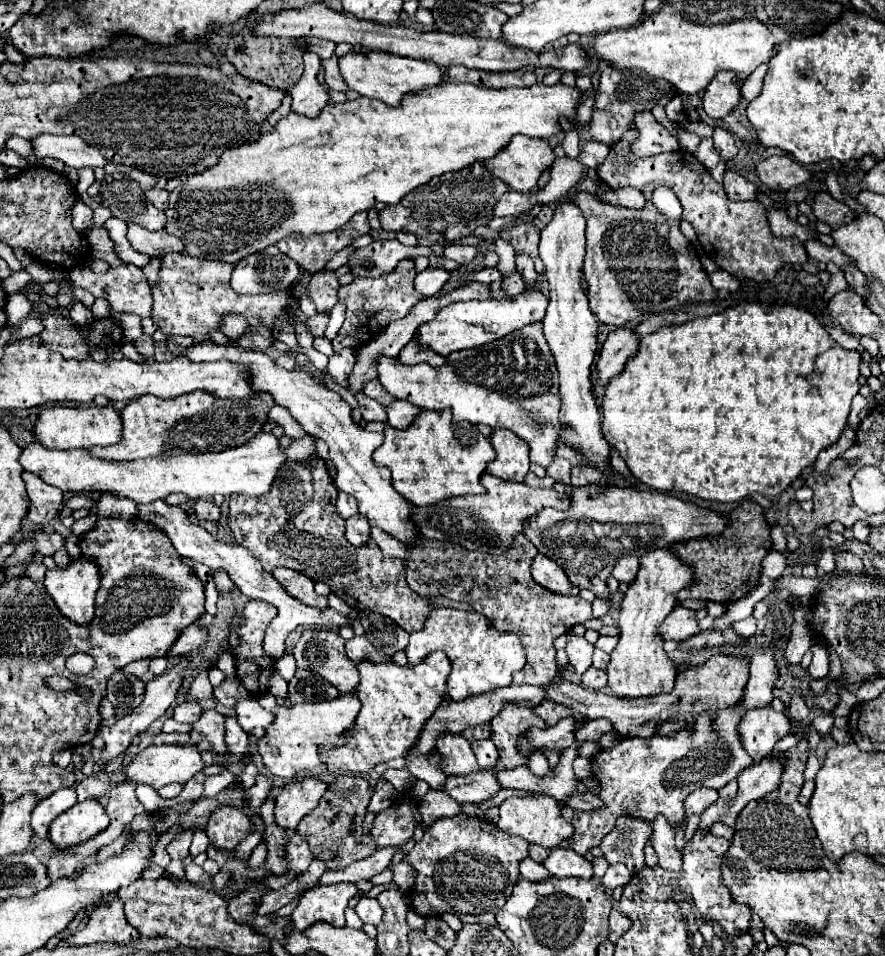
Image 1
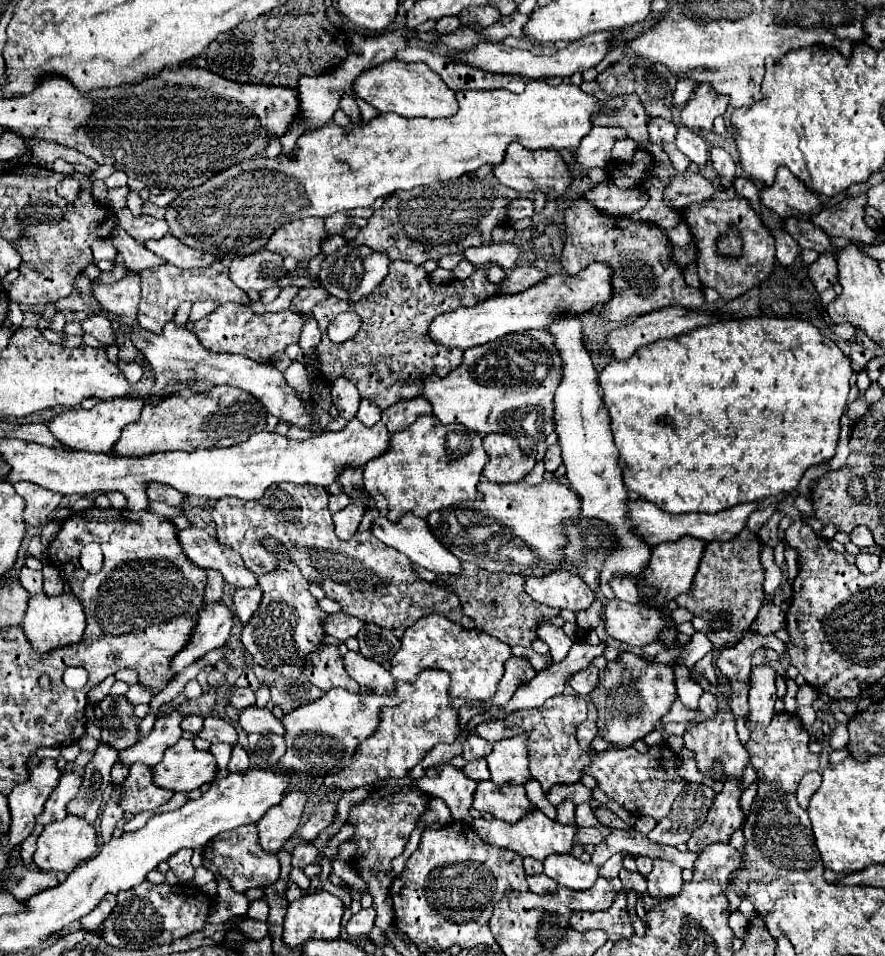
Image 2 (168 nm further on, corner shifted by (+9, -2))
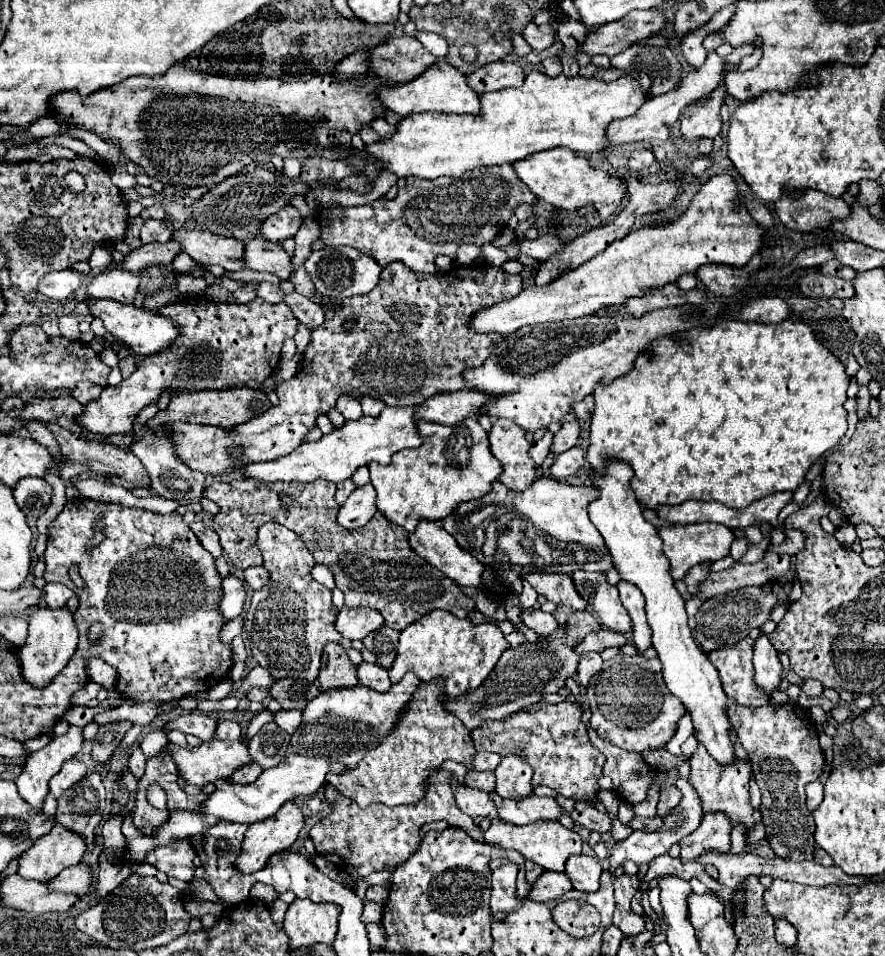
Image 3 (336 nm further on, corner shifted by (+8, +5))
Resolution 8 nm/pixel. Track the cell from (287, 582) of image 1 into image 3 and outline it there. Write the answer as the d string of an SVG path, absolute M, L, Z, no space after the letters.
M260 525L256 545L264 557L262 565L270 571L270 581L252 595L250 607L244 613L244 635L252 657L268 669L274 679L302 677L312 683L318 677L322 647L342 639L334 629L338 609L330 601L330 589L312 579L310 571L316 565L312 553L298 535L284 525Z

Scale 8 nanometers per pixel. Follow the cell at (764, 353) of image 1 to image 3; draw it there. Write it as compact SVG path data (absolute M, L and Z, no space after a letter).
M722 319L722 321L716 321L716 323L706 325L706 327L694 327L694 329L690 329L690 331L676 333L676 335L672 335L672 337L664 335L662 339L656 339L656 341L650 343L650 347L644 351L644 355L640 355L640 359L636 359L636 363L634 363L634 367L632 367L630 373L622 375L620 379L614 379L612 383L598 383L598 385L596 385L596 389L594 389L594 403L596 403L596 407L594 407L592 423L590 423L590 445L588 445L588 455L586 455L586 459L588 459L588 463L590 463L590 467L592 467L594 471L600 471L600 469L604 467L604 461L606 461L608 457L624 459L624 461L634 469L632 489L634 489L638 501L640 501L642 505L650 507L650 509L656 509L656 505L680 505L680 503L684 503L684 501L688 501L688 499L696 499L696 501L718 501L718 503L722 503L722 505L726 505L726 507L732 507L732 509L744 509L744 507L748 507L752 501L762 499L762 497L766 497L766 495L772 495L772 493L778 493L778 491L796 491L798 485L804 481L804 475L808 473L808 469L816 463L816 459L840 443L840 439L844 437L846 427L848 427L848 423L846 423L846 415L848 415L848 413L846 413L846 409L844 409L844 401L848 399L848 395L846 395L848 385L850 385L850 379L848 379L848 375L846 375L844 363L840 363L840 359L838 359L828 347L824 347L824 345L816 339L816 335L812 333L810 325L806 325L804 321L786 319L786 321L780 321L780 323L772 323L772 325L760 325L760 323L742 323L742 321L724 321L724 319Z

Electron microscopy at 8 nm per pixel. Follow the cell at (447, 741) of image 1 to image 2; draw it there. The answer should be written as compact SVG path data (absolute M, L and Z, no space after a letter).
M443 764L437 768L431 768L425 772L423 778L415 782L421 790L427 790L427 794L441 798L449 810L453 820L471 824L473 818L469 814L473 804L473 794L477 788L477 782L471 782L461 770L457 770L451 764Z

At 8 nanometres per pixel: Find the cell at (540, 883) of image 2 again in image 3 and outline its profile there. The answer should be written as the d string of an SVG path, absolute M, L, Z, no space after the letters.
M544 871L532 885L532 891L528 897L534 901L548 901L548 899L558 899L570 889L572 889L572 883L564 873Z

